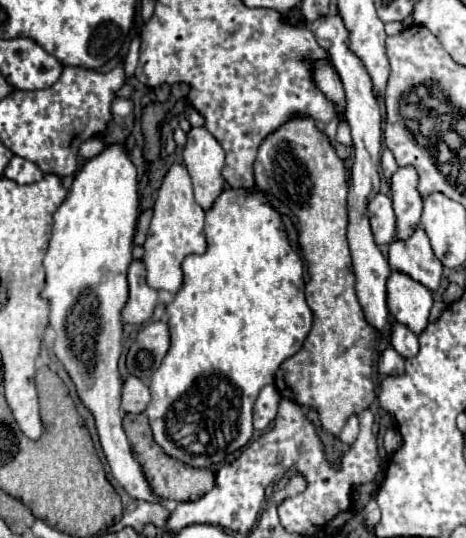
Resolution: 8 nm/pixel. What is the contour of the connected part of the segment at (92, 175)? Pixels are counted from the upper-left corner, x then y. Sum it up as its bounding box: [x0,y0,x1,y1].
[41,142,163,502]

